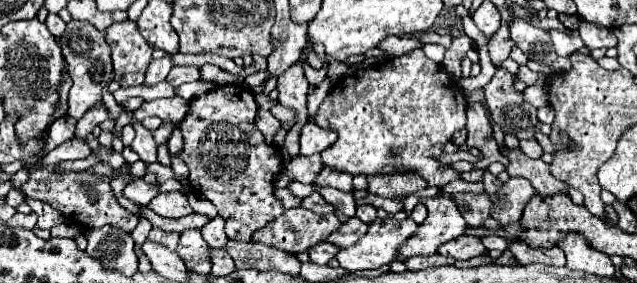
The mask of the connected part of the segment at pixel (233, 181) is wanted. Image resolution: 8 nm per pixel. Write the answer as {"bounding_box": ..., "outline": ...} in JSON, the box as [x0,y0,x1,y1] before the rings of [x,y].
{"bounding_box":[179,86,285,242],"outline":[[[215,86],[211,92],[191,100],[191,114],[185,118],[185,148],[179,154],[189,168],[189,182],[193,190],[199,192],[201,198],[213,202],[217,212],[225,218],[227,236],[243,242],[251,242],[255,230],[267,226],[285,212],[281,200],[273,194],[273,178],[283,168],[283,156],[273,144],[267,144],[263,134],[257,130],[255,116],[255,96],[245,86]]]}

